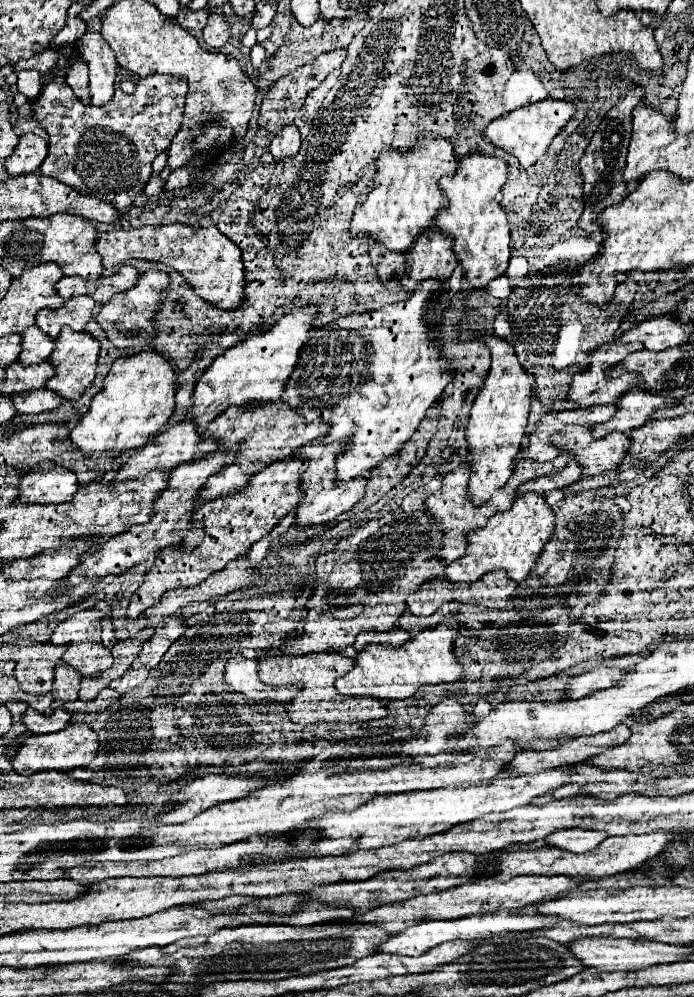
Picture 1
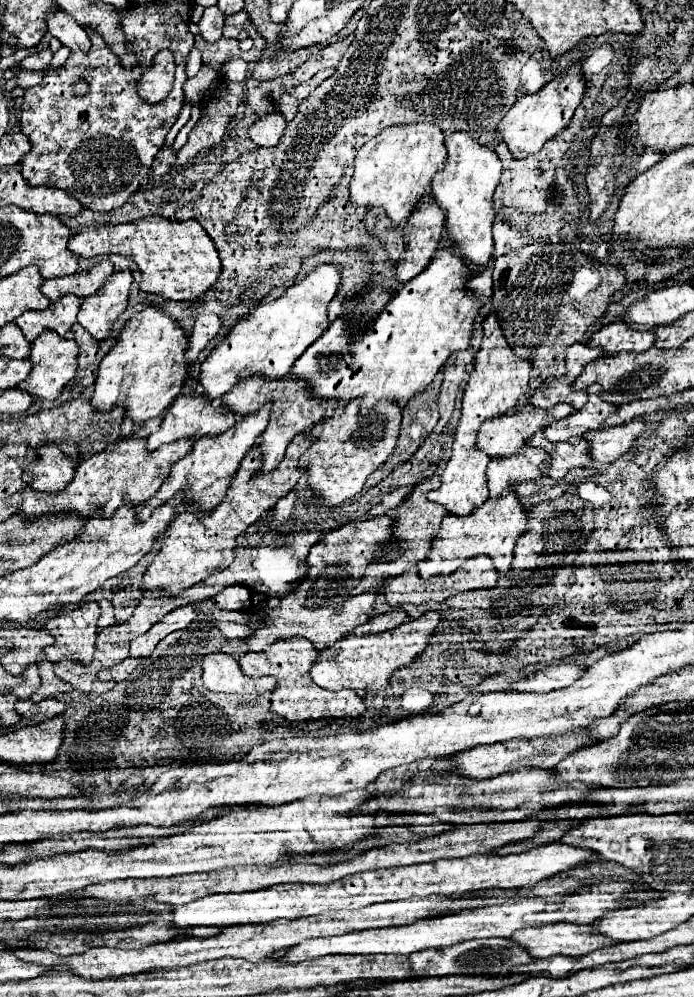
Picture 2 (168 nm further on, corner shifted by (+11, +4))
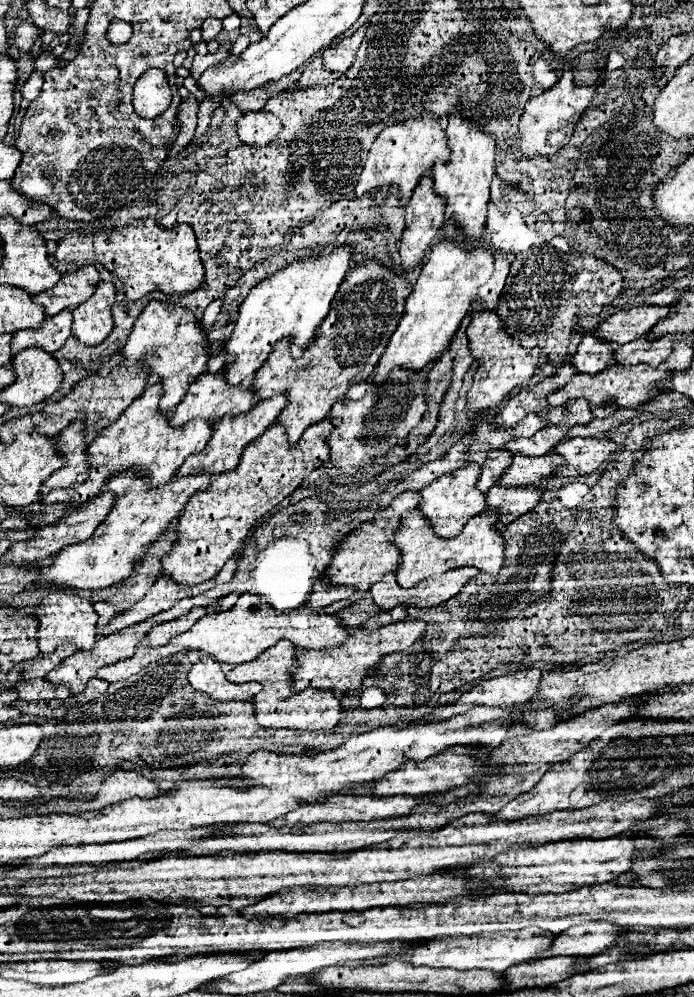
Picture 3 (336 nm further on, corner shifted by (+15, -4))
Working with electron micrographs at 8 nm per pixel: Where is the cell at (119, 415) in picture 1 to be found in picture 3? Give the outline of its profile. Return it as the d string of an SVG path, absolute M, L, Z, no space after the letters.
M152 300L134 322L132 334L128 336L122 352L124 352L124 360L128 362L146 360L150 374L158 378L164 386L160 408L162 412L168 412L168 410L172 412L174 406L182 400L182 396L190 388L192 380L206 370L208 358L210 358L210 344L206 342L208 338L206 338L206 332L202 330L202 322L188 308Z

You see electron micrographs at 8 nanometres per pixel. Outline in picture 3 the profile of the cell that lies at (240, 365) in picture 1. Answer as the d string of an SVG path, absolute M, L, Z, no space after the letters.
M338 246L330 254L304 256L286 268L274 272L266 280L258 282L238 310L238 320L234 322L234 332L224 344L226 352L226 378L230 384L240 384L254 376L256 368L264 364L274 344L292 334L292 356L300 356L314 340L316 328L322 324L330 310L330 302L338 292L340 282L350 270L352 248Z

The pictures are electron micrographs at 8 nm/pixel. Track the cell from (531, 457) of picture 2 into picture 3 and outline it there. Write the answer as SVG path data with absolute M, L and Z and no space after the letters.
M492 450L488 452L486 462L480 466L480 478L477 481L477 488L487 494L488 490L494 486L494 482L504 474L508 464L512 462L512 454L506 450Z

